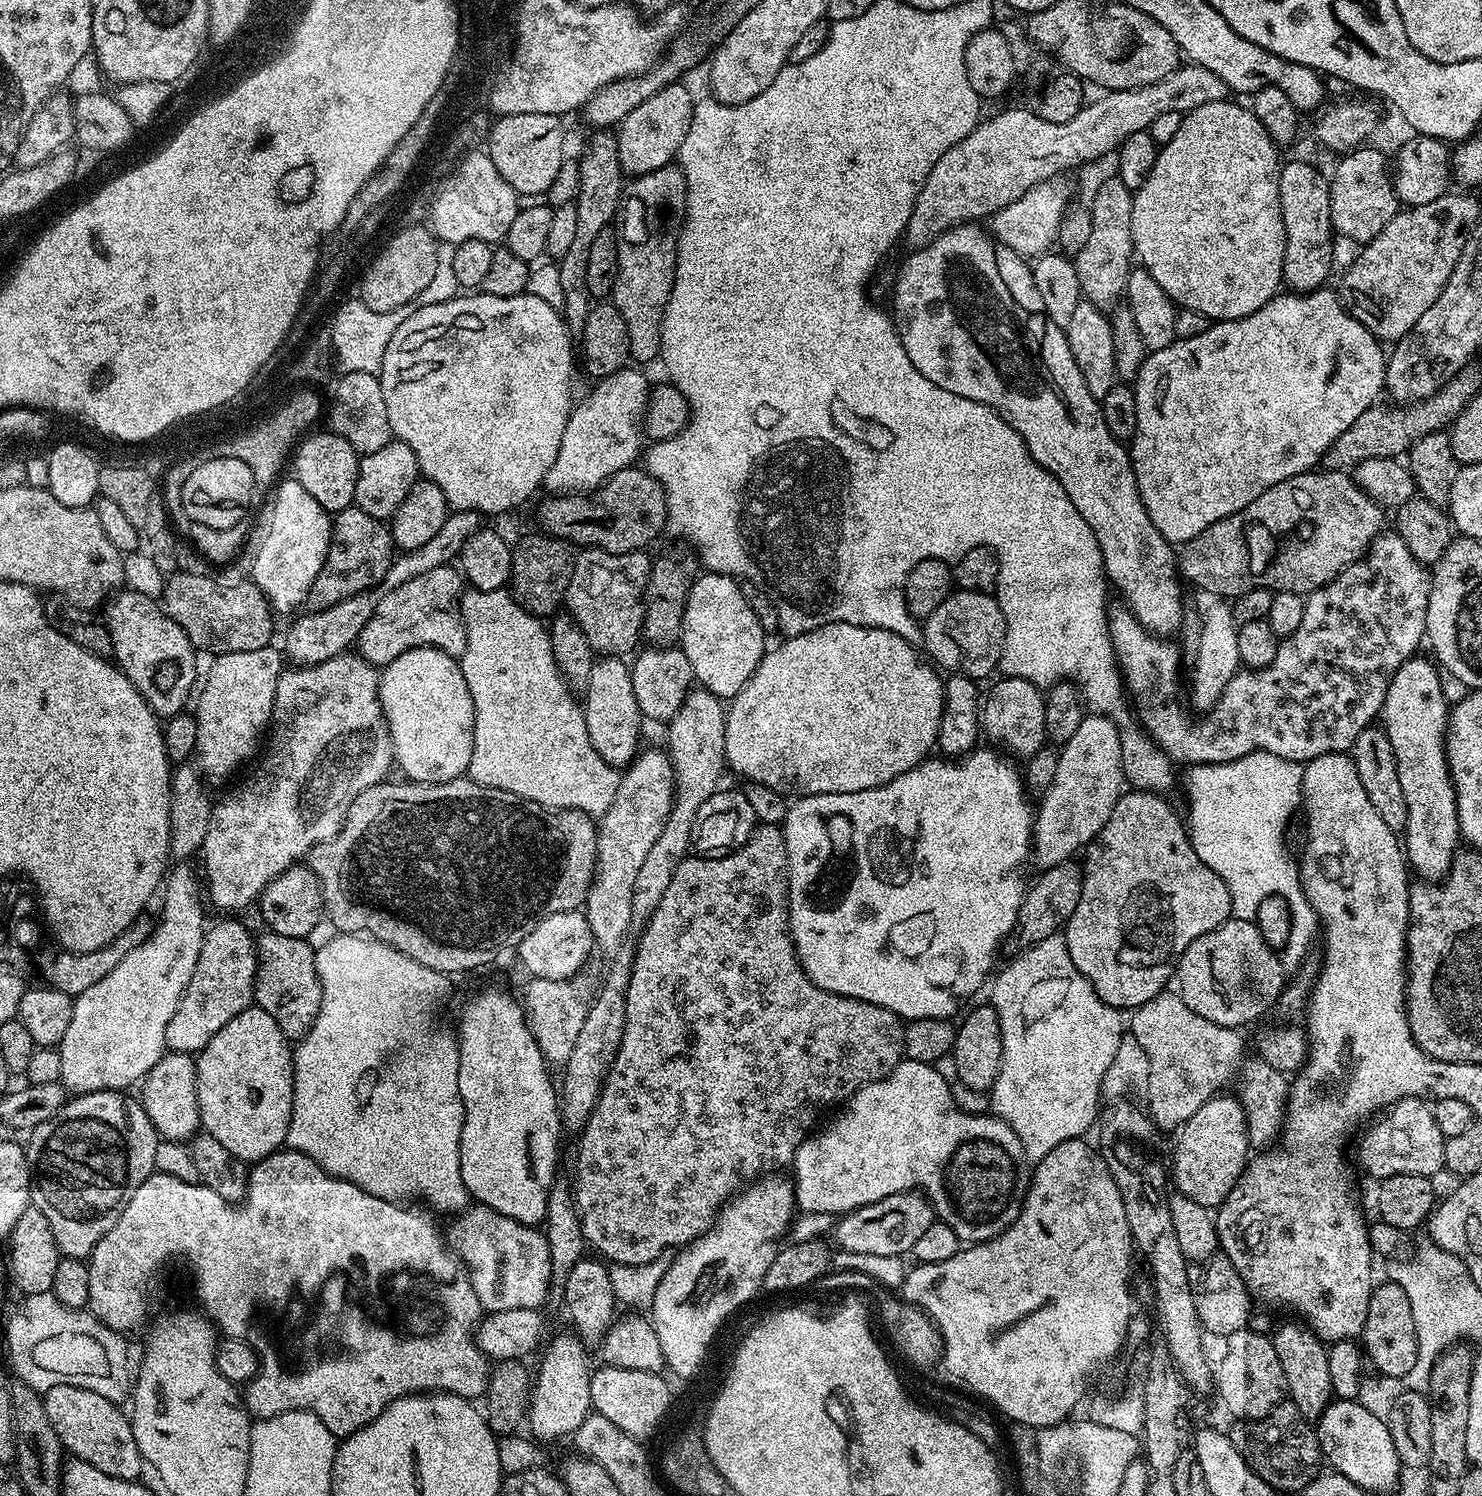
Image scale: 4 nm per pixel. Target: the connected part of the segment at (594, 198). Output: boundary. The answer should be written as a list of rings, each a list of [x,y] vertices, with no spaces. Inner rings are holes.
[[[596,130],[591,133],[584,153],[578,156],[580,166],[580,188],[574,201],[578,223],[570,250],[559,257],[558,265],[561,274],[562,298],[564,304],[562,315],[569,332],[579,334],[586,326],[588,312],[593,306],[593,297],[588,294],[586,286],[586,265],[590,259],[590,246],[602,230],[609,227],[617,219],[620,202],[626,183],[626,175],[620,168],[618,158],[618,142],[615,135],[608,130]]]

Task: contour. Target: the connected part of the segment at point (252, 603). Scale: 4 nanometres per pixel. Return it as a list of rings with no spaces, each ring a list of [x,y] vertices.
[[[182,571],[165,579],[160,600],[164,611],[182,626],[194,648],[217,656],[250,652],[271,643],[274,614],[255,583],[246,578],[234,584],[216,583],[208,576]]]

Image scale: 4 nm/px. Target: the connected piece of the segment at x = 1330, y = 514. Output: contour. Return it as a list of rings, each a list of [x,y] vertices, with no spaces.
[[[1313,470],[1303,472],[1302,474],[1294,474],[1290,478],[1286,478],[1282,482],[1278,482],[1278,486],[1270,486],[1270,490],[1262,490],[1262,494],[1258,494],[1258,498],[1254,498],[1254,502],[1250,502],[1250,506],[1246,506],[1242,510],[1238,510],[1234,514],[1230,514],[1226,518],[1222,518],[1218,522],[1214,522],[1210,526],[1206,526],[1206,530],[1202,530],[1202,534],[1198,534],[1194,538],[1190,538],[1178,548],[1178,571],[1185,581],[1188,580],[1196,588],[1201,588],[1204,592],[1213,592],[1216,598],[1235,598],[1242,594],[1250,594],[1250,590],[1262,590],[1269,588],[1273,594],[1278,592],[1298,592],[1307,594],[1318,590],[1322,586],[1326,586],[1332,580],[1336,579],[1338,574],[1342,574],[1342,570],[1346,570],[1348,565],[1356,564],[1359,560],[1363,560],[1368,555],[1368,547],[1374,542],[1374,538],[1385,531],[1384,524],[1385,509],[1381,507],[1377,501],[1373,500],[1363,491],[1353,480],[1348,472],[1329,472],[1327,470]]]

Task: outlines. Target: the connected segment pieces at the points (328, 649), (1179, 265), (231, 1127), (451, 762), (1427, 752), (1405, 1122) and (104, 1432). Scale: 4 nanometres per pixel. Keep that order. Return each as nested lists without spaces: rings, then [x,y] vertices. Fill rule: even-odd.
[[[453,511],[449,515],[448,521],[442,526],[442,530],[438,530],[438,534],[434,534],[434,538],[430,538],[430,542],[418,546],[418,550],[400,552],[393,559],[390,570],[386,570],[382,582],[378,582],[375,588],[354,594],[329,608],[309,611],[307,613],[309,616],[297,615],[295,617],[297,620],[293,622],[292,629],[288,632],[288,641],[284,646],[282,645],[287,659],[293,665],[307,666],[335,656],[345,655],[351,649],[348,647],[351,644],[353,647],[359,641],[362,626],[366,626],[366,622],[370,622],[370,618],[374,618],[374,610],[378,610],[378,602],[383,596],[398,590],[398,586],[402,586],[402,582],[410,582],[410,578],[418,578],[418,574],[427,574],[429,570],[434,570],[443,564],[451,565],[459,557],[462,546],[466,546],[466,538],[470,538],[474,533],[480,531],[482,527],[480,520],[482,520],[482,516],[479,512]]]
[[[1231,99],[1218,102],[1206,102],[1194,110],[1183,113],[1184,121],[1178,126],[1174,138],[1170,142],[1159,145],[1154,162],[1154,170],[1142,182],[1140,188],[1135,189],[1132,198],[1132,217],[1130,218],[1130,230],[1132,231],[1132,246],[1134,256],[1143,268],[1166,290],[1166,294],[1180,308],[1193,308],[1208,316],[1209,321],[1237,320],[1246,318],[1257,312],[1266,302],[1281,291],[1284,275],[1282,274],[1282,262],[1286,250],[1286,230],[1282,222],[1282,206],[1280,205],[1280,177],[1281,157],[1276,157],[1278,145],[1272,141],[1270,134],[1258,122],[1258,118],[1252,112],[1251,107],[1240,104],[1232,104]]]
[[[253,1006],[230,1018],[230,1022],[226,1022],[226,1026],[222,1026],[222,1030],[218,1030],[218,1034],[214,1034],[214,1038],[210,1038],[208,1045],[195,1057],[201,1129],[218,1138],[234,1158],[255,1162],[285,1147],[294,1106],[293,1055],[293,1045],[278,1022],[274,1022],[266,1010]]]
[[[437,648],[406,650],[394,662],[383,665],[380,672],[380,705],[392,735],[392,755],[397,769],[405,772],[409,781],[418,784],[441,784],[461,779],[476,752],[474,746],[474,702],[462,678],[459,659]]]
[[[1417,654],[1402,662],[1386,690],[1384,705],[1380,708],[1379,719],[1384,733],[1394,746],[1394,758],[1398,762],[1398,782],[1402,786],[1402,795],[1406,797],[1406,826],[1402,829],[1402,847],[1413,873],[1420,880],[1443,880],[1450,870],[1452,860],[1461,847],[1460,827],[1458,826],[1458,806],[1452,775],[1448,769],[1448,755],[1444,738],[1448,734],[1449,702],[1443,696],[1443,679],[1439,667],[1431,659],[1423,660]]]
[[[1427,1099],[1400,1100],[1379,1118],[1373,1119],[1367,1128],[1368,1133],[1359,1137],[1360,1164],[1366,1175],[1373,1176],[1373,1181],[1379,1182],[1394,1174],[1418,1174],[1432,1178],[1436,1171],[1444,1168],[1446,1138],[1442,1130],[1438,1130],[1438,1122],[1434,1122],[1432,1104]]]
[[[69,1384],[54,1386],[49,1392],[43,1393],[43,1397],[46,1414],[50,1417],[50,1426],[54,1426],[61,1444],[64,1445],[65,1453],[69,1457],[82,1462],[90,1462],[90,1466],[98,1466],[102,1474],[110,1474],[114,1478],[141,1479],[140,1471],[145,1471],[146,1468],[144,1457],[138,1450],[138,1442],[134,1442],[131,1419],[121,1405],[110,1402],[110,1398],[102,1398],[102,1394],[94,1394],[94,1390],[82,1390],[82,1386],[70,1386]]]

